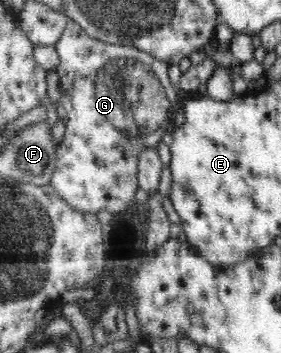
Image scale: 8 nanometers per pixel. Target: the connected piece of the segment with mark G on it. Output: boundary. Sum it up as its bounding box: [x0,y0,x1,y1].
[51,18,178,215]

